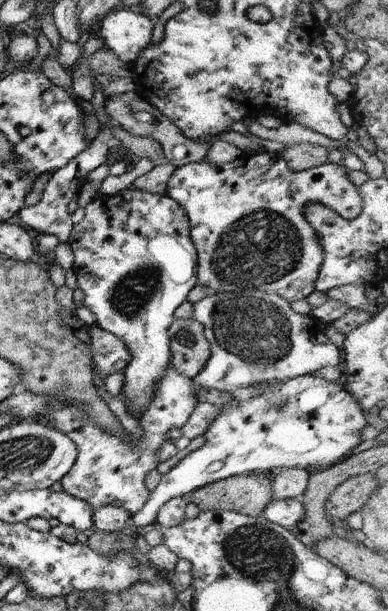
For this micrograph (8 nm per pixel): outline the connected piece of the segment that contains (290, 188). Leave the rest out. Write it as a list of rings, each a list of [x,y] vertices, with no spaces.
[[[268,151],[248,153],[246,155],[241,154],[239,157],[235,158],[235,160],[225,162],[225,164],[209,164],[209,162],[199,161],[187,163],[175,168],[175,172],[173,172],[173,174],[169,176],[169,180],[167,180],[165,195],[169,196],[171,200],[178,202],[179,206],[181,206],[181,210],[184,210],[185,216],[187,216],[189,238],[191,238],[191,244],[195,247],[197,255],[196,284],[207,286],[207,288],[213,289],[215,293],[239,290],[248,291],[253,289],[270,291],[284,298],[288,303],[307,298],[307,296],[311,294],[311,291],[314,290],[314,284],[320,269],[323,254],[322,246],[319,238],[317,238],[317,234],[315,234],[315,230],[309,226],[309,223],[305,220],[305,216],[303,216],[303,206],[305,206],[305,204],[320,204],[321,206],[327,206],[333,213],[345,220],[350,221],[354,219],[361,212],[362,200],[361,196],[359,196],[358,187],[347,180],[348,172],[348,169],[340,163],[335,164],[327,161],[321,164],[321,166],[313,166],[301,171],[289,170],[287,164],[285,164],[285,160],[281,158],[279,153],[269,153]]]

